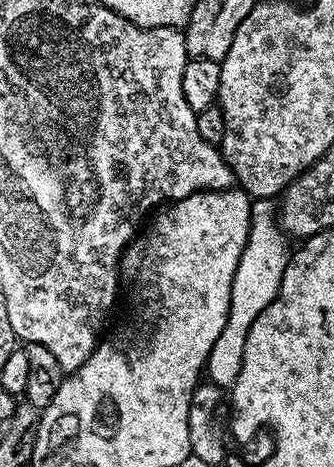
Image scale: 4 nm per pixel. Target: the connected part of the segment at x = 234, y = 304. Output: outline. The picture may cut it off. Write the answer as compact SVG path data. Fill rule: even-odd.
M269 199L254 200L251 205L247 243L235 271L235 283L231 283L231 307L227 327L219 331L219 339L215 339L215 347L211 347L211 355L205 361L204 372L207 377L209 373L208 380L212 384L231 387L235 383L243 363L247 331L251 323L255 323L257 316L277 298L281 276L291 256L290 250L285 250L285 241L287 242L287 237L279 224L279 213L274 202Z

